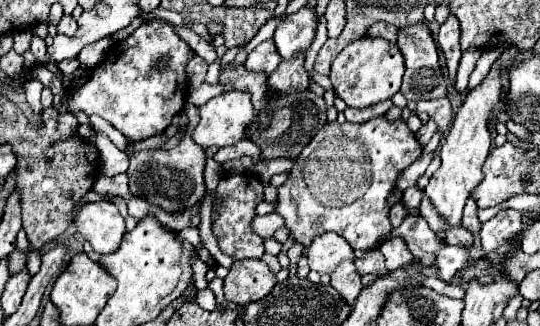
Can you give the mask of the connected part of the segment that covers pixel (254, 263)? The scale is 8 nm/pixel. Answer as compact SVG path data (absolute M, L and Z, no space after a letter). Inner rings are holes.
M241 259L231 265L225 277L225 299L247 305L263 299L275 285L275 273L261 259Z

